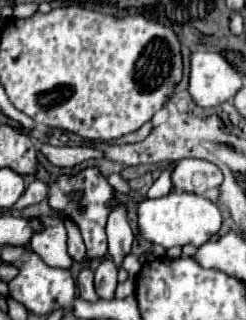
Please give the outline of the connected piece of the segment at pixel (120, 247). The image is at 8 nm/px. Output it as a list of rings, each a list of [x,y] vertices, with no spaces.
[[[119,204],[111,214],[107,222],[107,238],[109,238],[109,258],[121,266],[123,258],[131,254],[133,244],[133,230],[127,220],[127,208]]]

